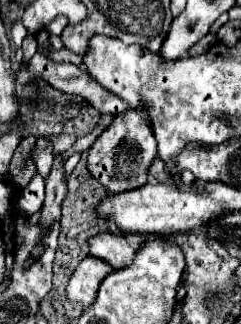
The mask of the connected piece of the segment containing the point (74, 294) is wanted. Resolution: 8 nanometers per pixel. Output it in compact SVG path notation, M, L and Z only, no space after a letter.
M86 256L72 272L68 288L66 288L66 296L74 302L80 302L82 306L90 306L94 302L100 282L110 272L112 272L110 264L106 264L94 256Z

